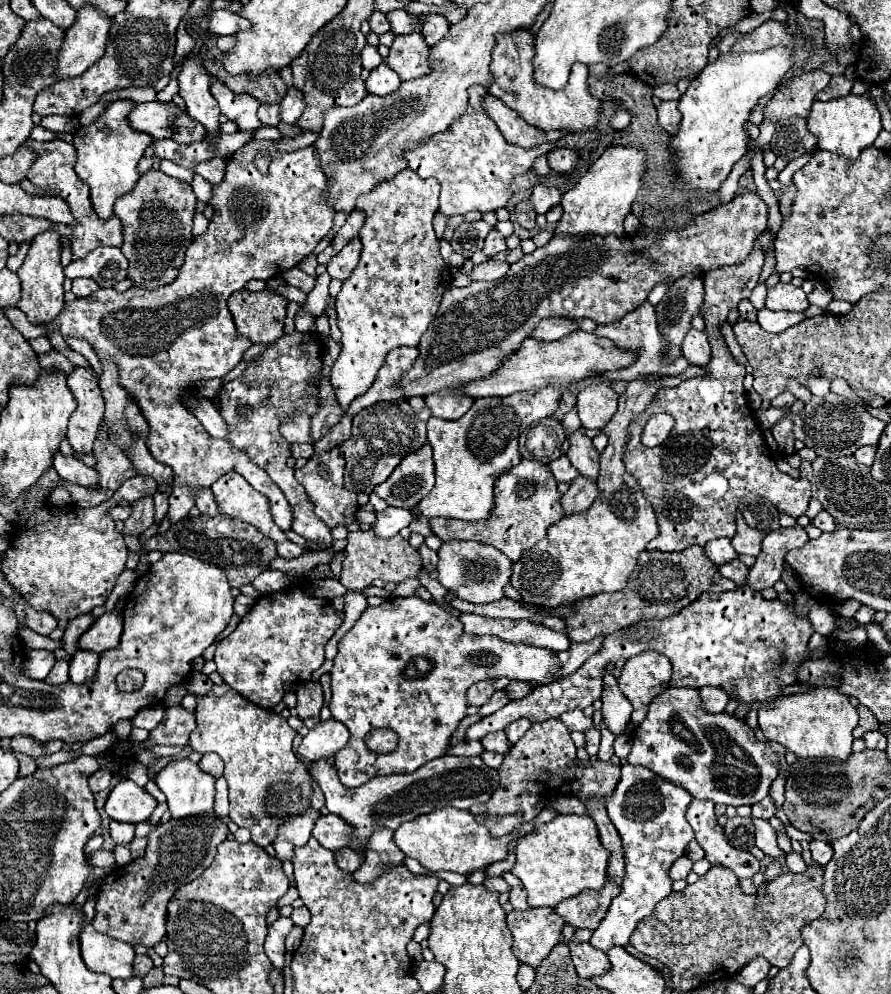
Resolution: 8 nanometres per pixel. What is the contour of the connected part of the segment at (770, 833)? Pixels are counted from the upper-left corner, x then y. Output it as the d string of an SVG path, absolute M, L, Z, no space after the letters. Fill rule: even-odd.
M754 819L754 825L756 825L756 847L760 851L764 851L764 855L768 855L772 859L784 857L784 851L776 845L774 827L764 819Z

